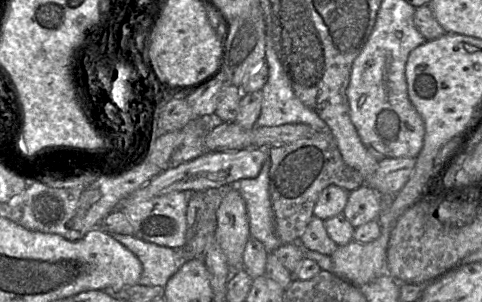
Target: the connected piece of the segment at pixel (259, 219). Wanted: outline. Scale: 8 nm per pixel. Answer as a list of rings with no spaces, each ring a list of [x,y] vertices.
[[[267,158],[256,177],[241,179],[231,185],[245,201],[250,236],[258,239],[268,253],[282,245],[275,232],[274,212],[269,194],[270,167],[271,160]]]

